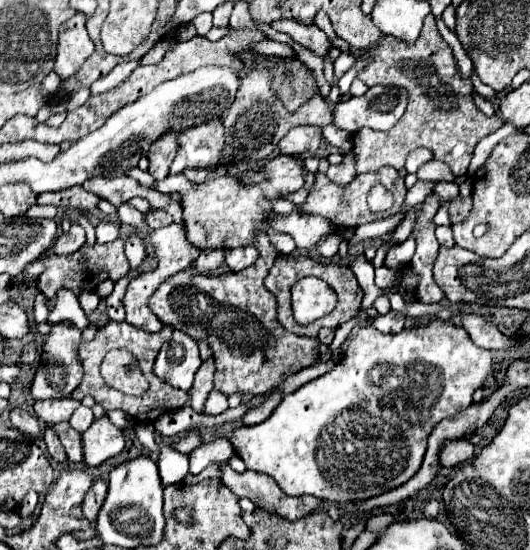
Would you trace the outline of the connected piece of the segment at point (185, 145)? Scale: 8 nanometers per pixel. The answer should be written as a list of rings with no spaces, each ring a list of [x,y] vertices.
[[[220,120],[202,122],[202,126],[192,126],[178,134],[178,154],[170,166],[170,174],[180,174],[184,168],[214,168],[222,162],[224,146],[224,126]]]

